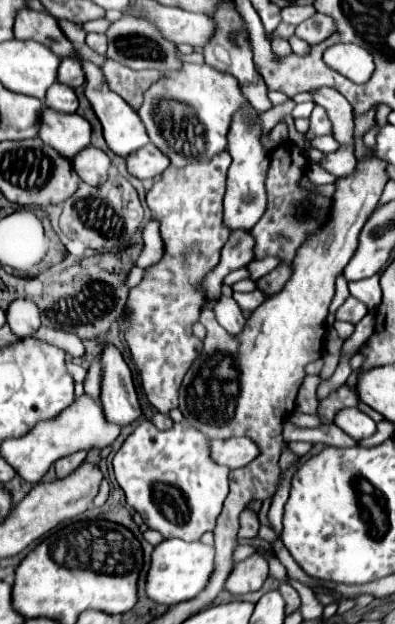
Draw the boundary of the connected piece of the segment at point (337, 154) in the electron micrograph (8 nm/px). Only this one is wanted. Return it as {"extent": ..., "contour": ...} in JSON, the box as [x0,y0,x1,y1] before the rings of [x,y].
{"extent":[319,147,357,177],"contour":[[[341,147],[333,153],[325,153],[323,159],[319,161],[319,165],[335,177],[351,175],[355,171],[355,163],[357,163],[357,159],[353,155],[353,149],[347,149],[347,147]]]}

